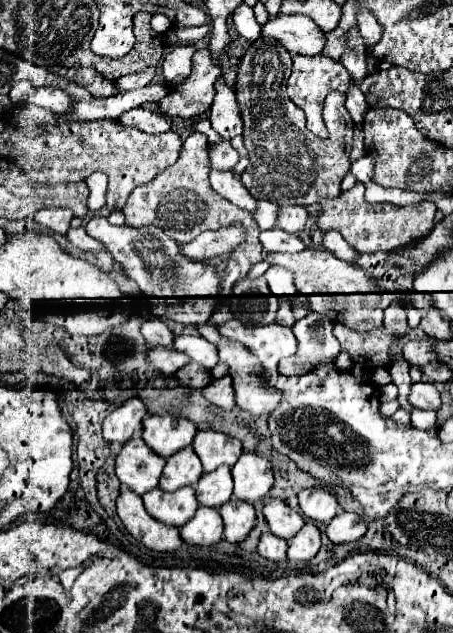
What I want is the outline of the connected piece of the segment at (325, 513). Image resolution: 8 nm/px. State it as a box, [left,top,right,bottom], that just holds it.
[298,488,338,524]

